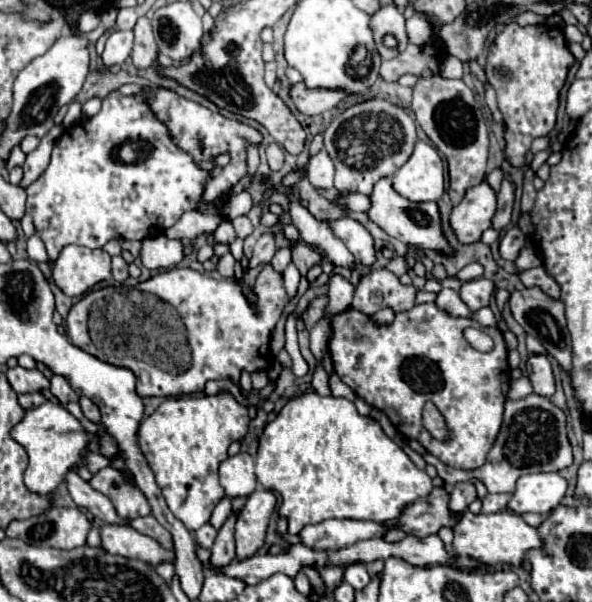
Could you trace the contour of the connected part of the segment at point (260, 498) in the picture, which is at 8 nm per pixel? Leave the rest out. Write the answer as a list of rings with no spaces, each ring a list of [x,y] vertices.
[[[254,491],[236,523],[236,557],[252,557],[266,539],[270,517],[276,509],[276,495],[272,491]]]

